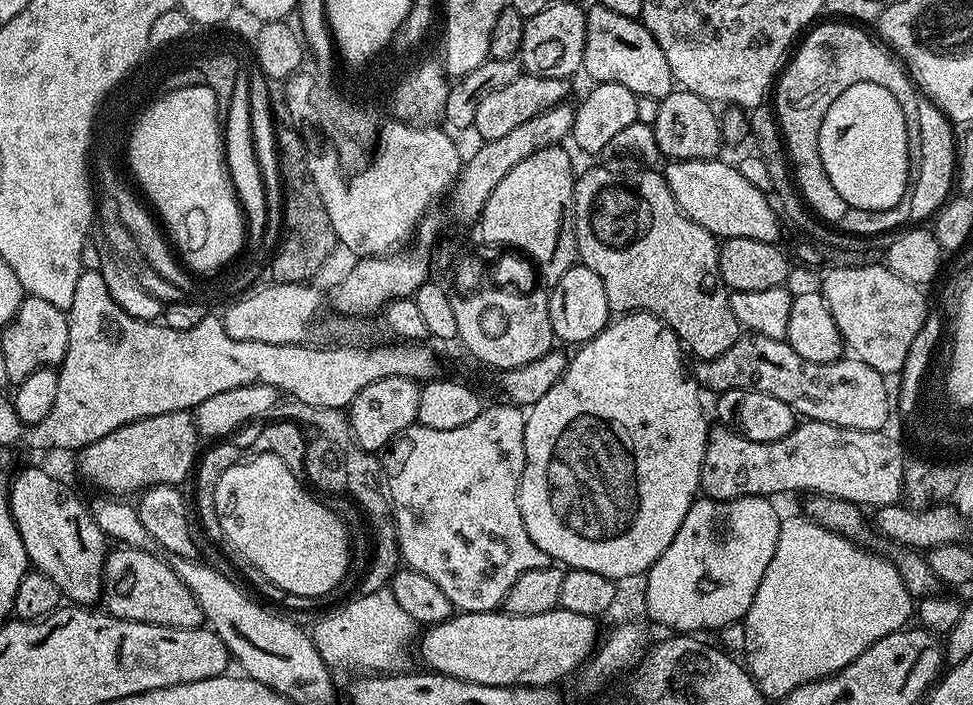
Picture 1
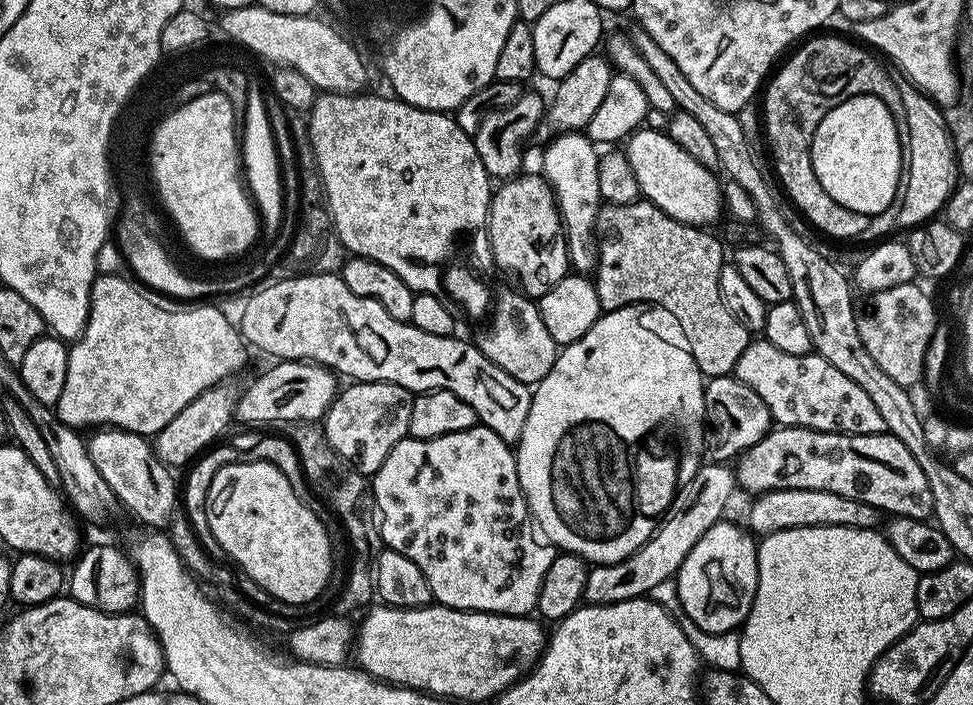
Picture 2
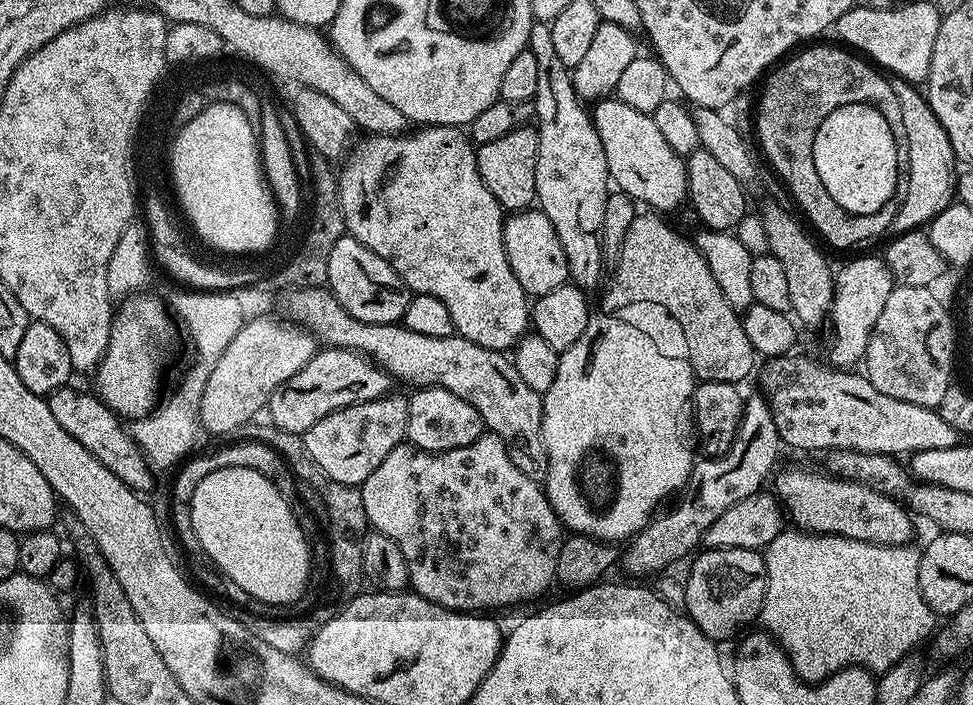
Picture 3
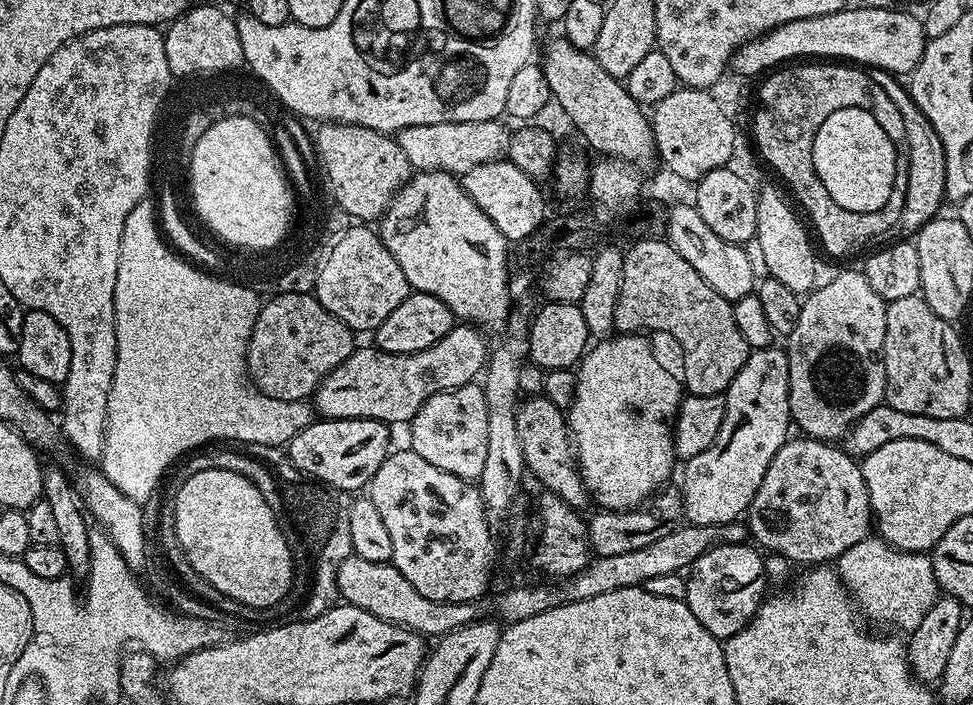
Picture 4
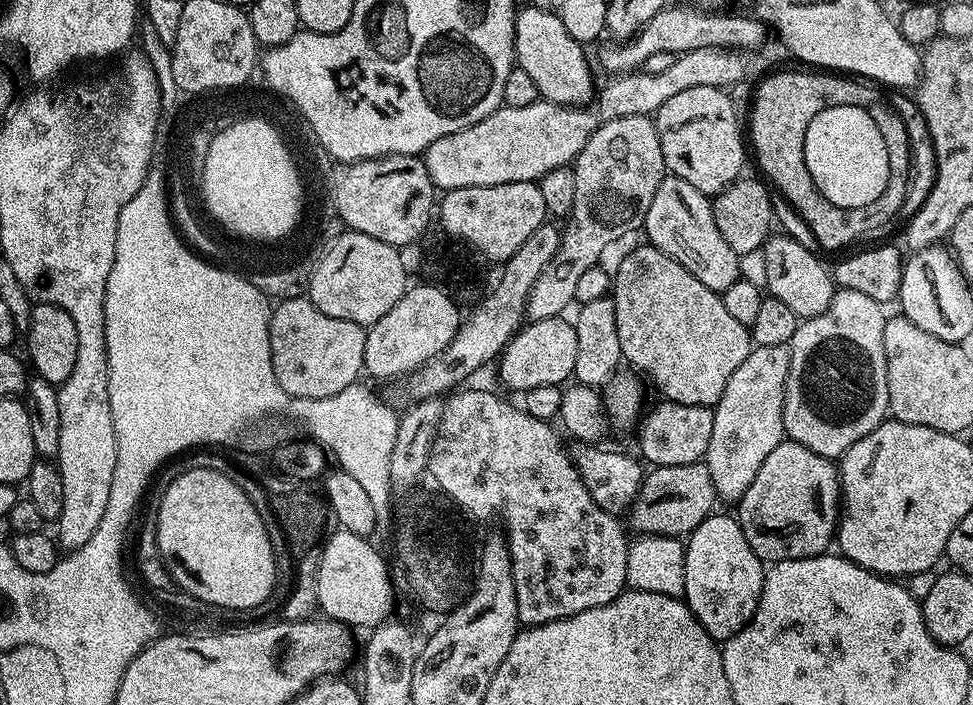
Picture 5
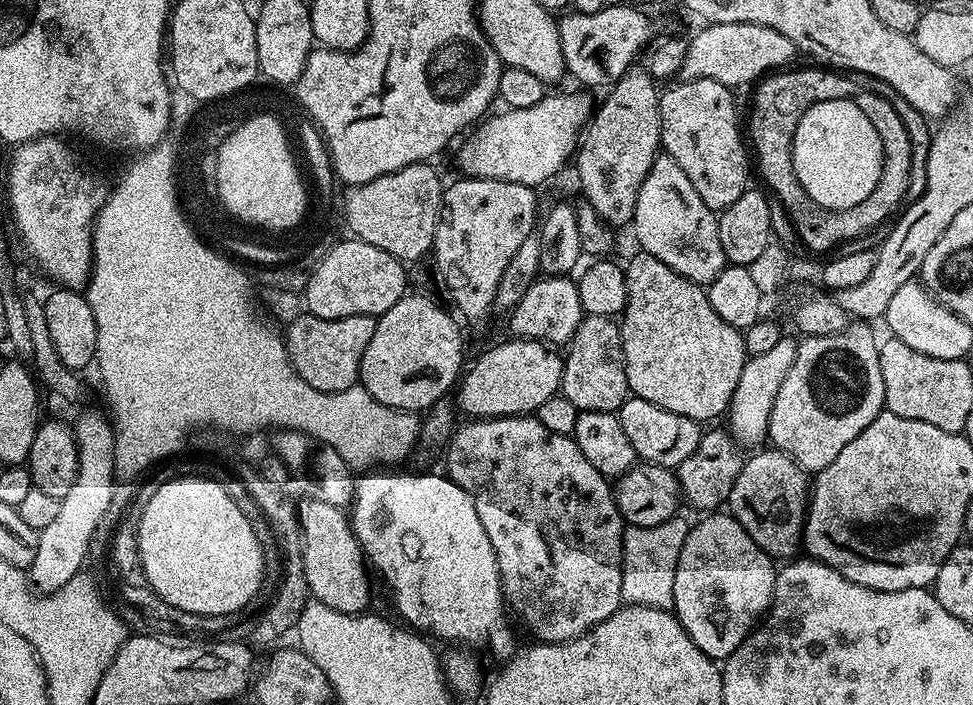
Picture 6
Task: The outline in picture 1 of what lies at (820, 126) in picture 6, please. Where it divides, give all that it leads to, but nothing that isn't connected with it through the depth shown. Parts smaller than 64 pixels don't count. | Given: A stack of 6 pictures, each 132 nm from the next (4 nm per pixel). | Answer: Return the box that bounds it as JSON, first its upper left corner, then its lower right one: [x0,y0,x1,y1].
[818,82,908,211]

